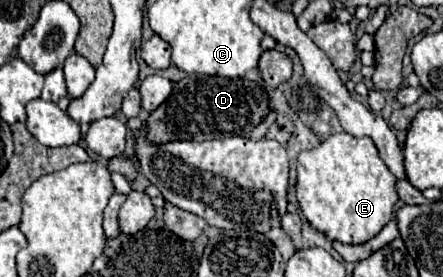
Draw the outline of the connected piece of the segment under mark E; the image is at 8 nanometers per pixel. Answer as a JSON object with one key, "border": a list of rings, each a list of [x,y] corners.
{"border":[[[348,133],[330,135],[318,147],[298,155],[296,199],[308,223],[330,241],[360,245],[376,237],[392,219],[392,207],[398,201],[388,165],[376,153],[370,137],[354,137]]]}

